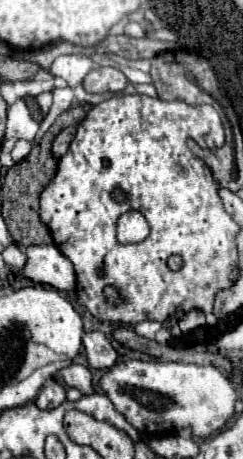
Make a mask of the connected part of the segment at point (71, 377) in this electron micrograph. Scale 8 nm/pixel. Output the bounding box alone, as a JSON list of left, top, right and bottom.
[58,365,94,395]

